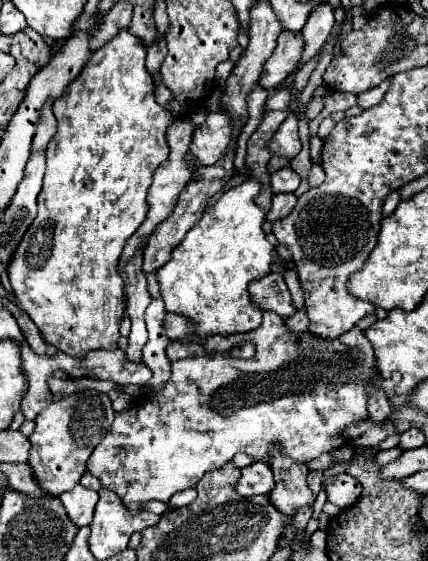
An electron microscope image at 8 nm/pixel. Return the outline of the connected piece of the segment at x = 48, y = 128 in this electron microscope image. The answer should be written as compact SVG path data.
M49 101L49 105L45 105L45 109L41 109L41 121L37 123L37 133L33 137L33 151L41 151L47 147L47 143L51 141L51 137L55 135L55 117L53 117L53 101Z

